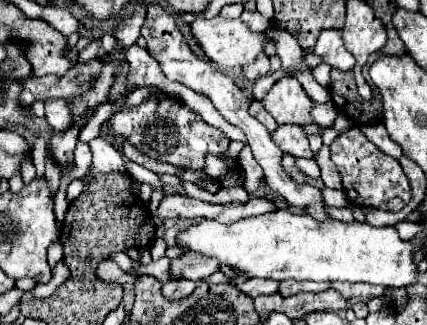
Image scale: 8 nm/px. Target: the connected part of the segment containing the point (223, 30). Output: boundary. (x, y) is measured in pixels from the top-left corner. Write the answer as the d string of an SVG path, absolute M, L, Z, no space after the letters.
M221 16L197 18L195 22L191 22L191 34L205 52L205 56L219 68L235 68L253 62L253 58L257 58L257 54L263 52L263 42L265 42L263 34L253 34L239 18L225 20Z

